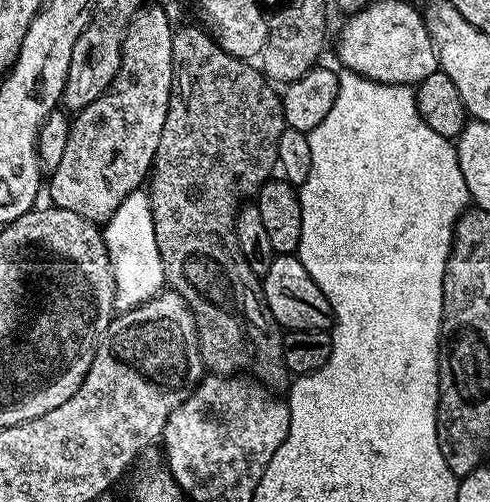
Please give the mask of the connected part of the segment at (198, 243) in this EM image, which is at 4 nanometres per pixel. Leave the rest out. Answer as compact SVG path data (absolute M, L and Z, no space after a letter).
M177 26L172 32L172 96L168 102L166 121L162 125L162 141L158 141L156 162L150 172L150 198L152 200L152 220L154 221L154 237L158 241L158 253L162 257L165 284L188 303L188 308L196 316L196 328L200 337L200 352L205 368L216 375L239 376L240 371L249 371L251 378L257 384L268 389L287 388L290 383L290 373L282 357L284 335L282 328L274 321L270 309L266 305L264 284L262 279L255 275L247 264L246 257L239 247L239 238L236 235L236 218L246 201L251 200L265 183L273 178L280 158L278 157L278 141L282 141L282 133L286 129L284 121L284 104L277 88L266 78L263 70L257 69L251 62L227 55L207 30L200 27Z

